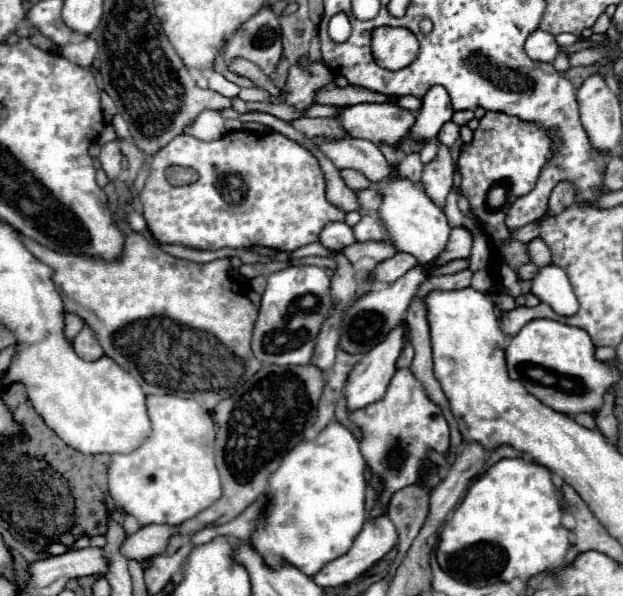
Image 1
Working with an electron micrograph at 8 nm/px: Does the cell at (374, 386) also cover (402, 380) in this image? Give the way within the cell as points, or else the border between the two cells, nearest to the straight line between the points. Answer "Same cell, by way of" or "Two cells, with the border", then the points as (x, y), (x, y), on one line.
Two cells, with the border (349, 412), (364, 409), (371, 405), (371, 403), (382, 399), (393, 375), (398, 370)

